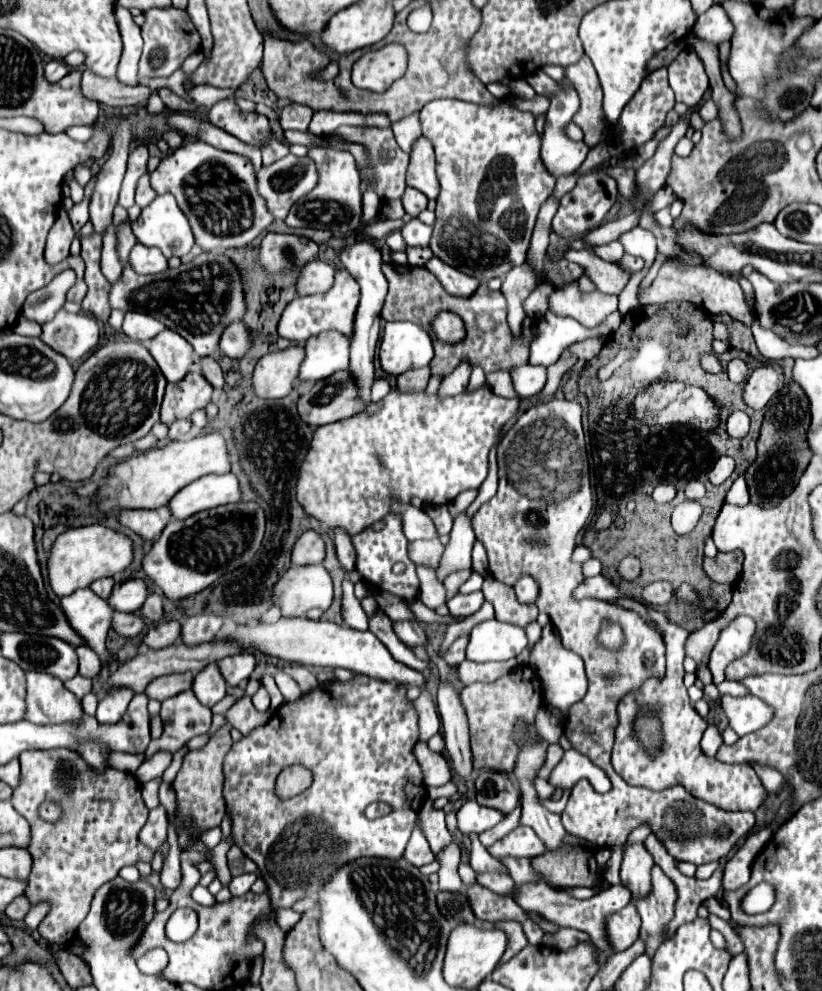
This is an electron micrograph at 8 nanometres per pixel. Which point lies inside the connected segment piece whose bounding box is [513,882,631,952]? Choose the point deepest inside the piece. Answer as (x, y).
(589, 915)

